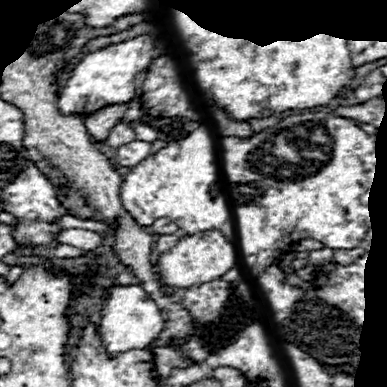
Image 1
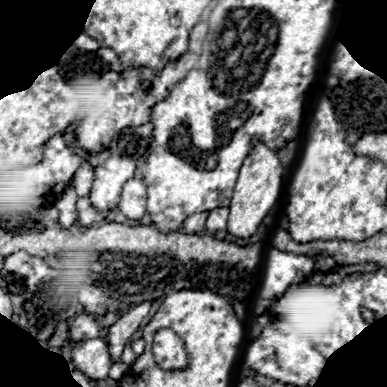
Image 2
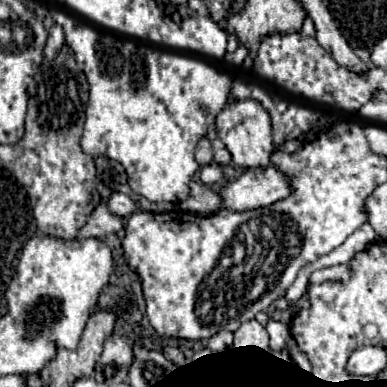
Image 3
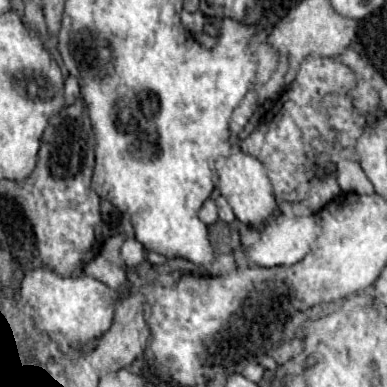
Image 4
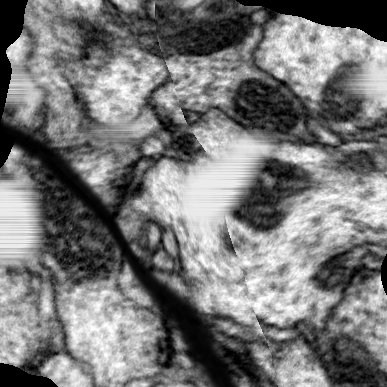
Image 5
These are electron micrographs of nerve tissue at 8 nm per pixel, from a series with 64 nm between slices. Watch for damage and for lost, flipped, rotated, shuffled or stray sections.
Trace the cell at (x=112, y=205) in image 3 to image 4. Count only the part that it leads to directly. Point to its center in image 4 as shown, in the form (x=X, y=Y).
(x=133, y=252)

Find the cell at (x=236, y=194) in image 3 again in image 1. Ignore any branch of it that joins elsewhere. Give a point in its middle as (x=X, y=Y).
(x=129, y=321)

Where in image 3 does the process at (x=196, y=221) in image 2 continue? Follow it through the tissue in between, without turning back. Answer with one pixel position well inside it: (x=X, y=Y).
(x=205, y=156)

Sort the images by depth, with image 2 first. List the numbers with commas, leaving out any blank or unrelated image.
2, 1, 4, 5, 3

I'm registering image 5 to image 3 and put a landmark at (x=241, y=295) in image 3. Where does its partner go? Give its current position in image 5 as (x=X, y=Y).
(x=51, y=207)

